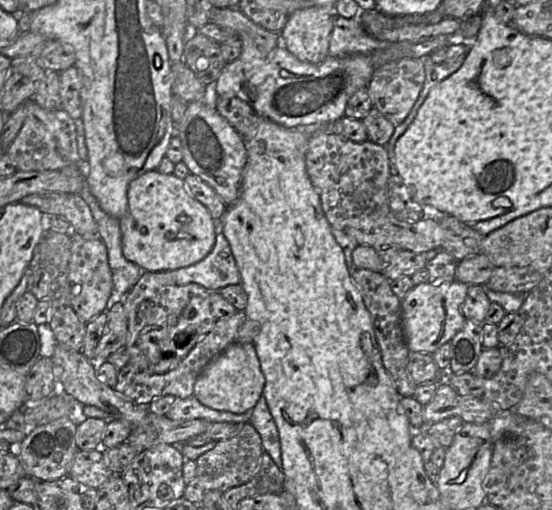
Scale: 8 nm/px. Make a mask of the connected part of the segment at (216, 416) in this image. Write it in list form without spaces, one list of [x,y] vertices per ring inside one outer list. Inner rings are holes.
[[[195,396],[178,399],[166,416],[174,421],[207,419],[210,422],[250,423],[251,412],[235,414],[229,411],[215,410],[203,405]]]

